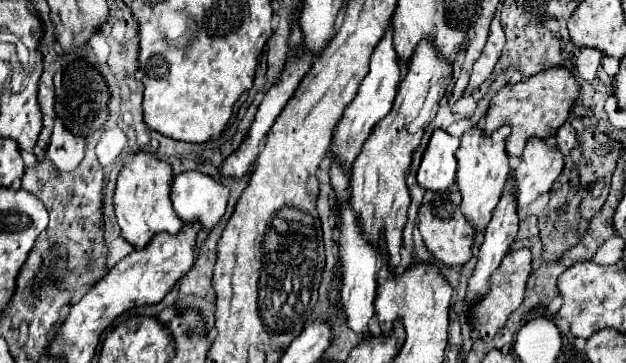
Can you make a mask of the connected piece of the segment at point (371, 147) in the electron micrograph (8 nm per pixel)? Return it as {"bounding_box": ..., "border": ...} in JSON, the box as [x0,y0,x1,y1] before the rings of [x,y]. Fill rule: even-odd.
{"bounding_box":[352,39,452,269],"border":[[[424,39],[410,57],[408,73],[398,85],[398,93],[390,113],[374,125],[366,143],[362,145],[360,155],[352,165],[352,207],[354,211],[358,211],[360,227],[374,245],[378,243],[378,237],[384,231],[392,269],[396,269],[400,263],[402,229],[410,205],[406,175],[410,169],[412,151],[420,145],[424,127],[436,117],[438,101],[446,93],[450,79],[452,79],[450,61],[440,55],[440,51],[430,39]]]}

